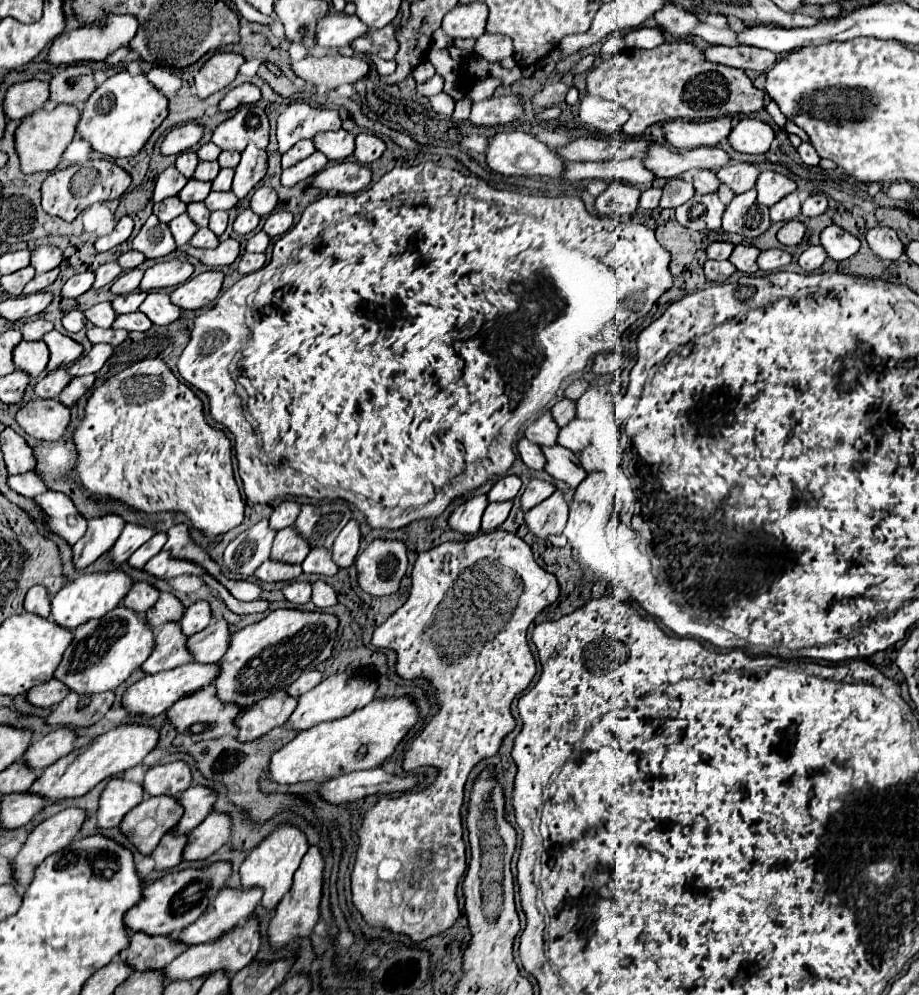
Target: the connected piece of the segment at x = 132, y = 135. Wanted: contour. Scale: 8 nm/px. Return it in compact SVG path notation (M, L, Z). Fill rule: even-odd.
M122 70L100 84L84 102L82 118L76 132L90 142L92 150L108 158L136 156L152 132L162 124L168 114L168 100L156 90L144 74L130 74Z

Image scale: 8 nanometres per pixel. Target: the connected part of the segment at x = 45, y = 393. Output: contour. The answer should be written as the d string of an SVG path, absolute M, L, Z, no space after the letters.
M58 368L54 372L48 372L42 380L36 382L34 386L34 394L38 398L58 398L58 394L64 390L64 386L70 382L70 376L66 372L66 368Z

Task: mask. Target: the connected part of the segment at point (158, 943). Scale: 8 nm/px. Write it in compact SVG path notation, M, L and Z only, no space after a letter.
M130 934L130 944L120 952L120 960L128 964L136 972L160 970L170 960L174 960L182 950L180 944L174 944L170 936L146 936L146 934Z

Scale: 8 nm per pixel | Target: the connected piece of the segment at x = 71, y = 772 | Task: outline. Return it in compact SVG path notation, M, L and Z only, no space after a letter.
M138 724L118 726L110 732L94 738L94 742L90 742L90 746L82 754L78 752L72 762L70 762L70 754L68 754L68 756L62 756L58 762L50 764L28 788L28 794L42 796L46 800L46 804L54 804L54 802L60 802L66 798L80 798L80 796L88 794L102 780L118 776L124 770L140 764L142 758L154 750L156 744L158 744L156 728L138 726Z

